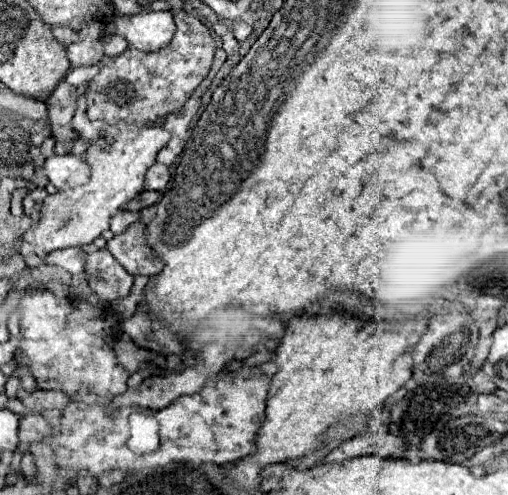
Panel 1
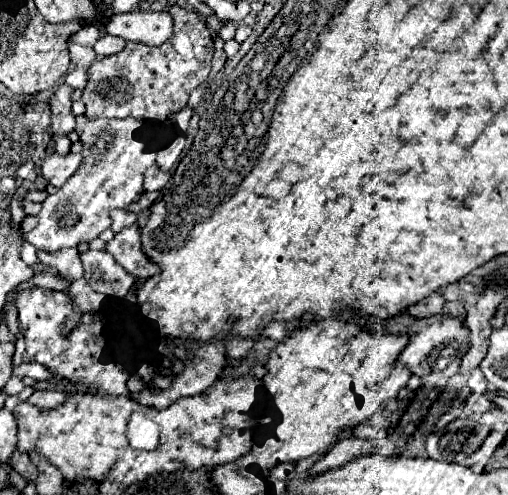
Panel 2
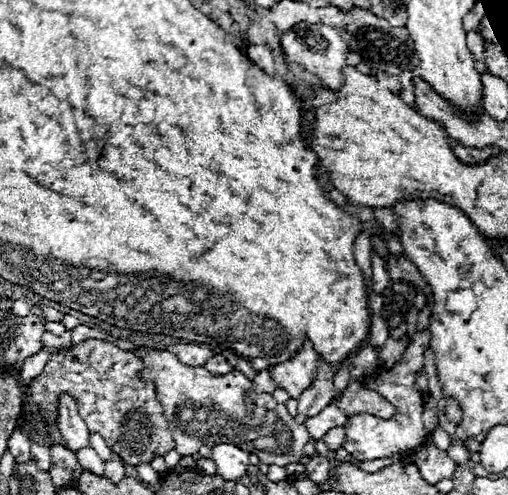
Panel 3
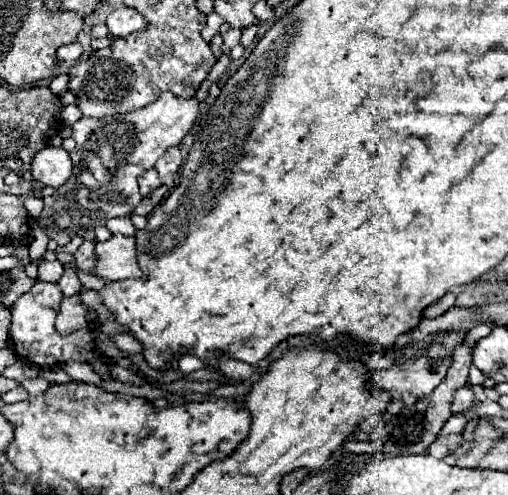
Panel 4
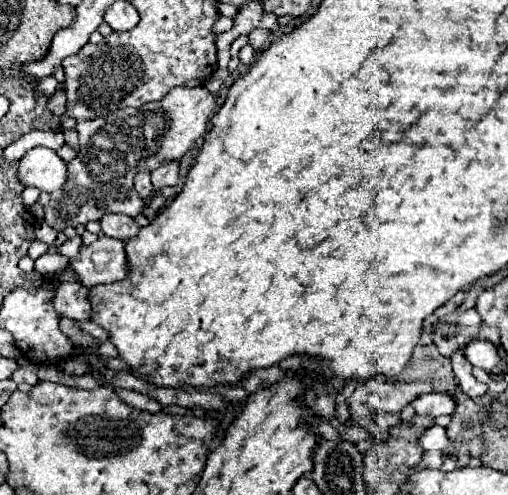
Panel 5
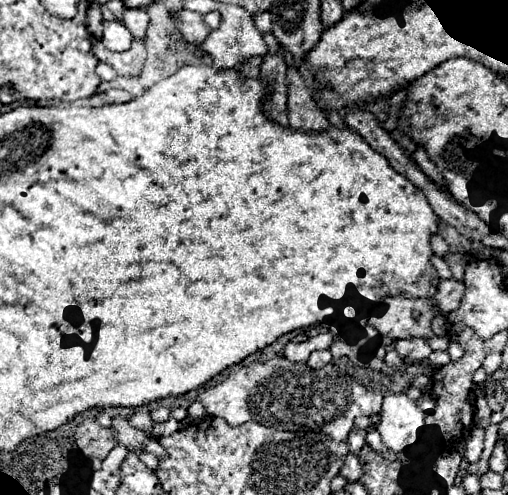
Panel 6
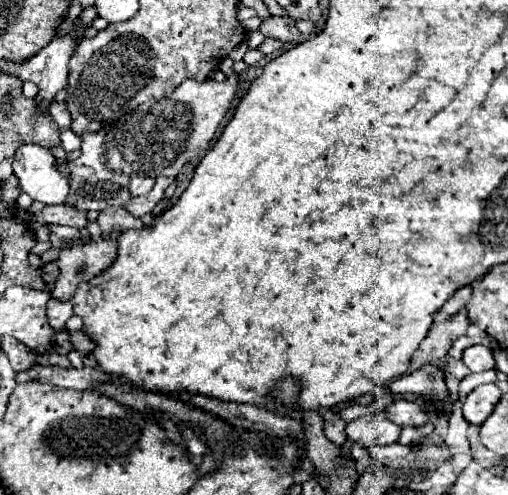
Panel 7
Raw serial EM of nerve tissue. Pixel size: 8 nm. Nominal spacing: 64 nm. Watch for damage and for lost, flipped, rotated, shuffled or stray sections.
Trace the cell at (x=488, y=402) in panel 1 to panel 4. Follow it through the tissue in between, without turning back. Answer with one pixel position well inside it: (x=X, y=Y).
(x=462, y=400)

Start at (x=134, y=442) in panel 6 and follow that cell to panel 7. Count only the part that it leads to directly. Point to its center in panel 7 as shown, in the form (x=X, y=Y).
(x=284, y=30)

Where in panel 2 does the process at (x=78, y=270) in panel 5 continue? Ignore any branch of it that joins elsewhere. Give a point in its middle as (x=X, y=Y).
(x=126, y=248)

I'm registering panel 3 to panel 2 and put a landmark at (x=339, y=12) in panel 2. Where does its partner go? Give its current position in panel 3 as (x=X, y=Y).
(x=4, y=229)

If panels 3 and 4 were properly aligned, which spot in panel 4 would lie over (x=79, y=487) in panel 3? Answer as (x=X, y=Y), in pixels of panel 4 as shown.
(x=71, y=14)

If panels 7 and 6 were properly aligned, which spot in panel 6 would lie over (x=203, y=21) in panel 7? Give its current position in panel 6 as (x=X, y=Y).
(x=183, y=468)

